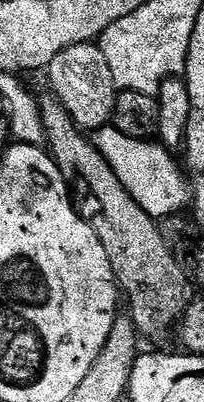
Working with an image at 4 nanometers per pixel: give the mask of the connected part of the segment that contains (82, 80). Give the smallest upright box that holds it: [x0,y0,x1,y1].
[46,44,118,131]

